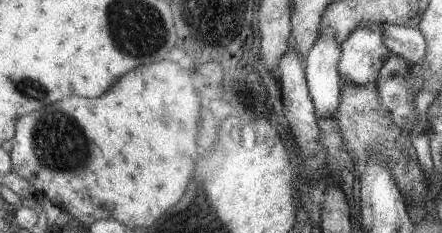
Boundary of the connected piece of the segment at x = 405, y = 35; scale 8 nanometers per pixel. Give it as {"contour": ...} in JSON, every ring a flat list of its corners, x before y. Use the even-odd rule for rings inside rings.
{"contour":[[383,24,382,43,391,55,403,57,411,63,417,63,426,52,426,38,417,27,409,28]]}

